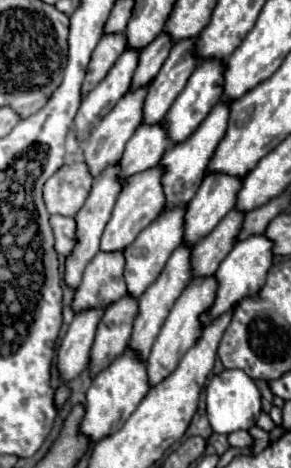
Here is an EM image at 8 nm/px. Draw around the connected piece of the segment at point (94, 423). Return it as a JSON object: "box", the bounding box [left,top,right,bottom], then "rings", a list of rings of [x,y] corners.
{"box":[80,347,150,441],"rings":[[[126,347],[122,355],[118,355],[104,371],[100,371],[90,389],[86,391],[86,415],[80,425],[80,431],[88,435],[92,441],[98,441],[122,427],[122,423],[134,413],[134,407],[146,397],[150,391],[148,375],[146,375],[146,359],[140,357],[140,351]]]}

